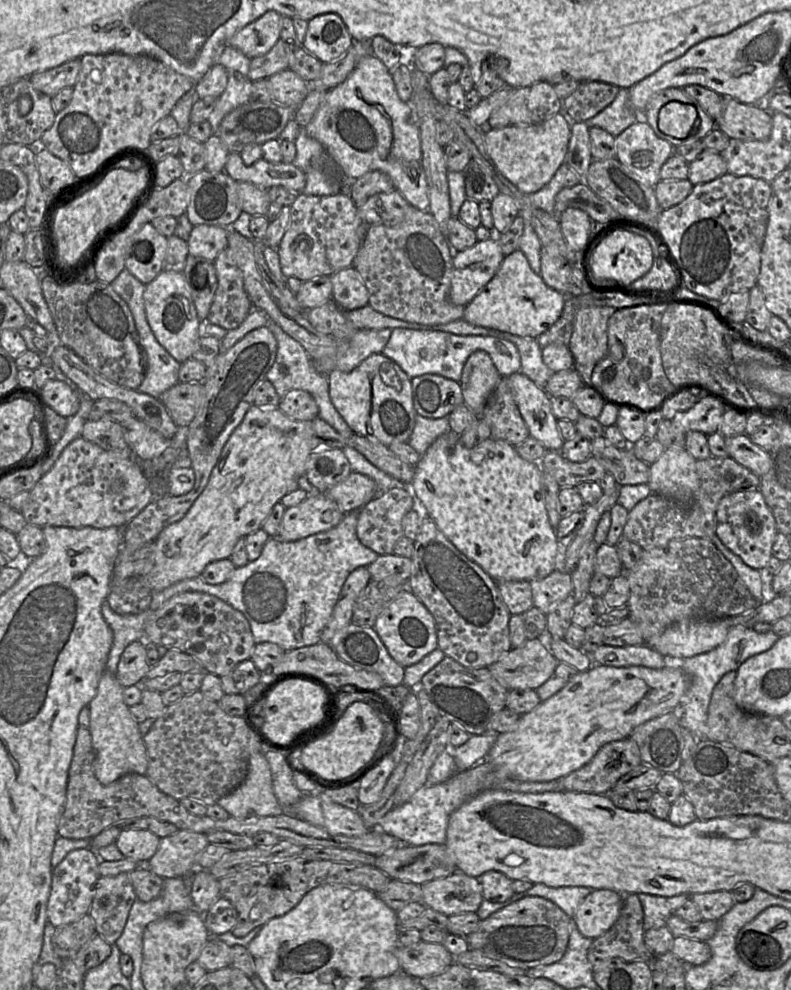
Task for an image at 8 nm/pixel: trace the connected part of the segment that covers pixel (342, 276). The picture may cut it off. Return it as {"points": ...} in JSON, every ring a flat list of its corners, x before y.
{"points":[[347,267,331,276,331,299,344,311,350,311,367,306,369,292,359,272,353,267]]}

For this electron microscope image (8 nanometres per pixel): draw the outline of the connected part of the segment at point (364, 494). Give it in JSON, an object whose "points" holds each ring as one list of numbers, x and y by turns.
{"points":[[352,471,343,481,323,493,347,514,360,510,371,501,377,494,377,486,370,477]]}

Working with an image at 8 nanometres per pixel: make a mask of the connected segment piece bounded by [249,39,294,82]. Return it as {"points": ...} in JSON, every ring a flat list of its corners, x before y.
{"points":[[278,40,265,55,251,59,249,78,255,82,290,68,294,46,284,40]]}

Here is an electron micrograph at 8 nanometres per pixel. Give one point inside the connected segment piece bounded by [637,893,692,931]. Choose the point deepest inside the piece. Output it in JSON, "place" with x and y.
{"place":[657,910]}

